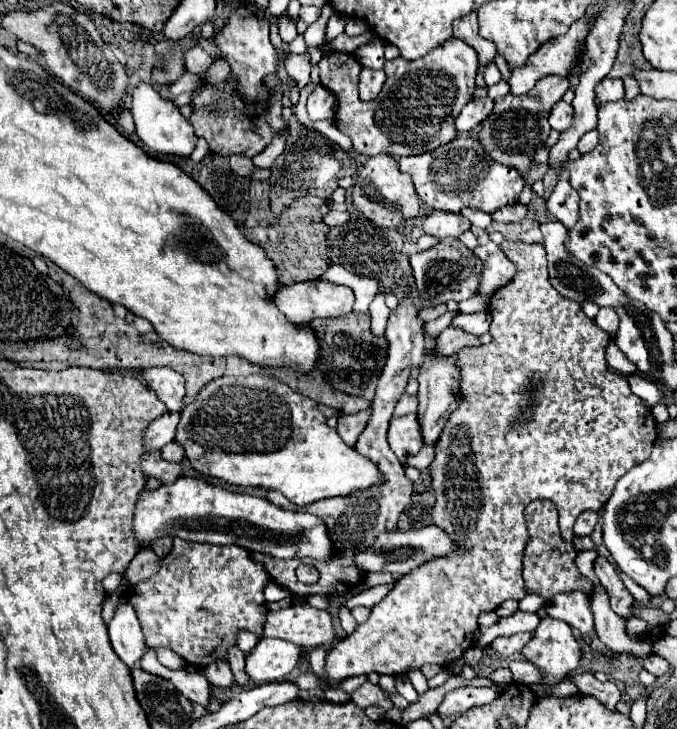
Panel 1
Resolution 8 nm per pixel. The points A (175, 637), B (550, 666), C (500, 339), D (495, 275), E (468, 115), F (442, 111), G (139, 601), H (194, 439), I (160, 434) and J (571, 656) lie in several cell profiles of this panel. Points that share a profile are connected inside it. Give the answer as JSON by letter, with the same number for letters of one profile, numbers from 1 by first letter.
{"A":1,"B":2,"C":3,"D":4,"E":5,"F":6,"G":1,"H":7,"I":8,"J":2}

